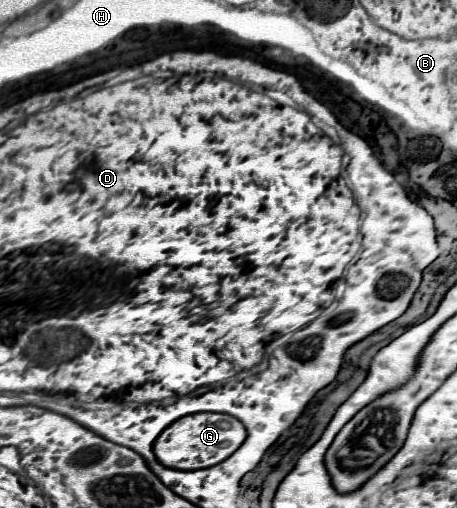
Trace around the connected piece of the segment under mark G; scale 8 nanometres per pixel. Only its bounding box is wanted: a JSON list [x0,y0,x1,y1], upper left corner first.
[154,413,246,469]

